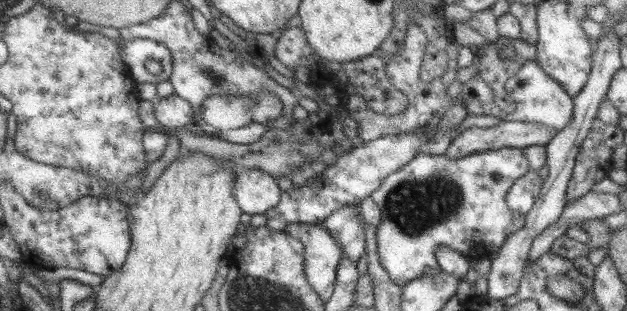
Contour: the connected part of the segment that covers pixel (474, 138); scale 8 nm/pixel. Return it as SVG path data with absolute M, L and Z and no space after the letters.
M502 121L496 127L473 127L466 129L462 135L451 141L446 150L448 159L460 159L488 149L502 147L518 147L523 149L529 145L548 145L555 132L544 125Z

